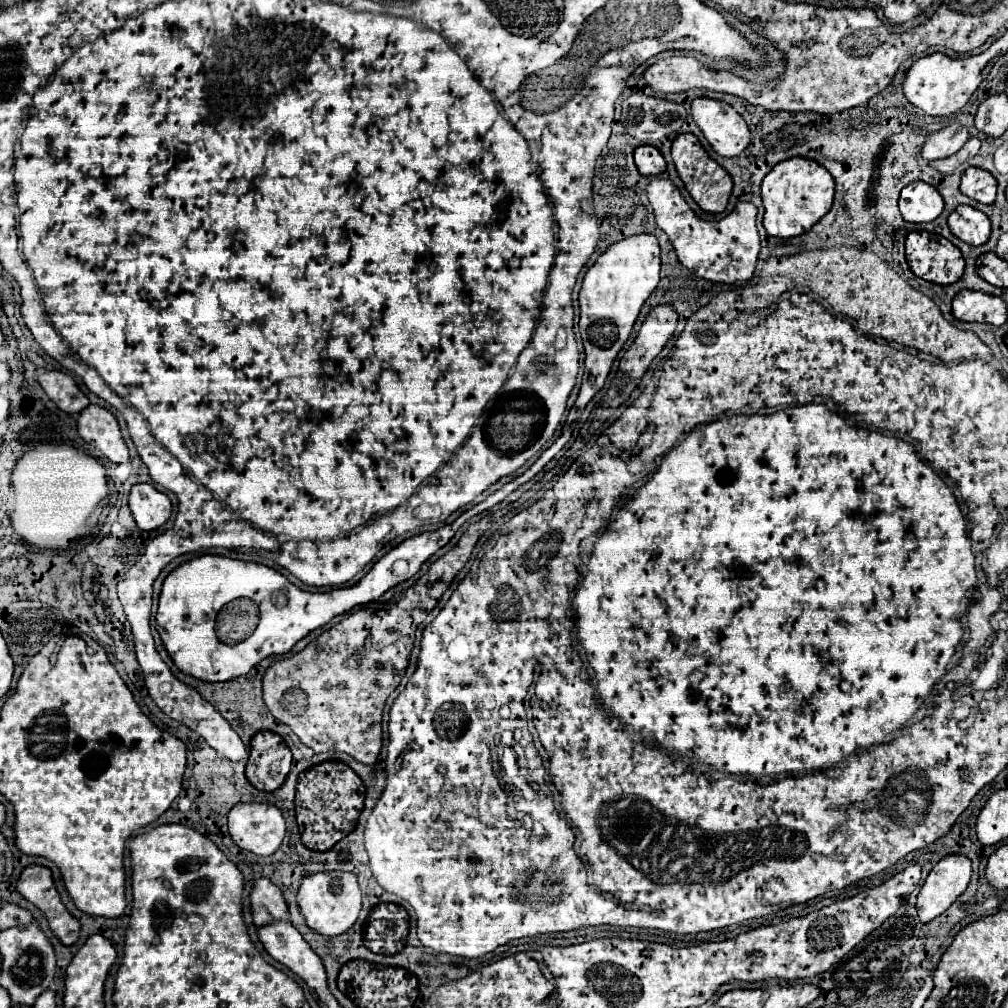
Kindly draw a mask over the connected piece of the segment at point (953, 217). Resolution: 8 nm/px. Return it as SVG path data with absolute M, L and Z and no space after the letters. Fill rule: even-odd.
M959 205L949 215L947 223L953 235L957 235L961 241L969 245L983 245L985 241L989 241L989 233L991 233L989 217L969 205Z

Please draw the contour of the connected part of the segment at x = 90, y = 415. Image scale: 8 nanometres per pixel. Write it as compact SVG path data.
M89 405L81 411L77 431L81 439L97 447L113 463L129 463L129 449L123 441L115 415L101 407Z

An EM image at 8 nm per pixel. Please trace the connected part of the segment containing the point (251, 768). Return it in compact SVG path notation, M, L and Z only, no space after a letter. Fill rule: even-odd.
M257 731L251 739L251 757L245 769L249 783L261 791L275 791L291 769L291 751L273 731Z

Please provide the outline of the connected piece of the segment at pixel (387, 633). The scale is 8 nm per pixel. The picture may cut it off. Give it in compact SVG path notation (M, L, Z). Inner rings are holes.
M463 539L459 543L431 563L429 571L404 591L401 600L393 601L392 612L390 602L385 607L382 605L381 613L380 605L376 613L375 604L372 604L371 610L355 610L343 623L333 625L311 641L303 651L289 659L271 663L263 675L263 699L273 717L289 725L293 733L315 753L337 749L349 753L361 763L373 765L381 751L383 705L389 693L401 683L415 641L415 629L437 605L453 577L465 567L475 539ZM367 627L371 633L367 639L371 641L361 647L361 629Z

